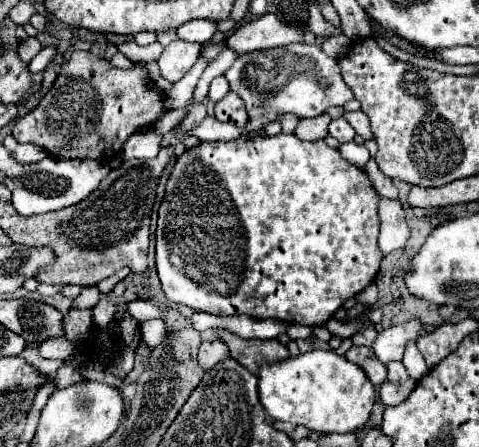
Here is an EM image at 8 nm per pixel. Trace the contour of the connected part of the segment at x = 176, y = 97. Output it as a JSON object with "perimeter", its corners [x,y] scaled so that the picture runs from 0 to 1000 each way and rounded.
{"perimeter":[[[420,128],[407,150],[374,181],[374,186],[353,186],[353,195],[336,199],[340,204],[340,226],[344,226],[344,244],[357,248],[357,244],[378,244],[386,239],[399,221],[403,221],[403,204],[407,204],[407,190],[420,172],[420,163],[428,159],[428,132]]]}

